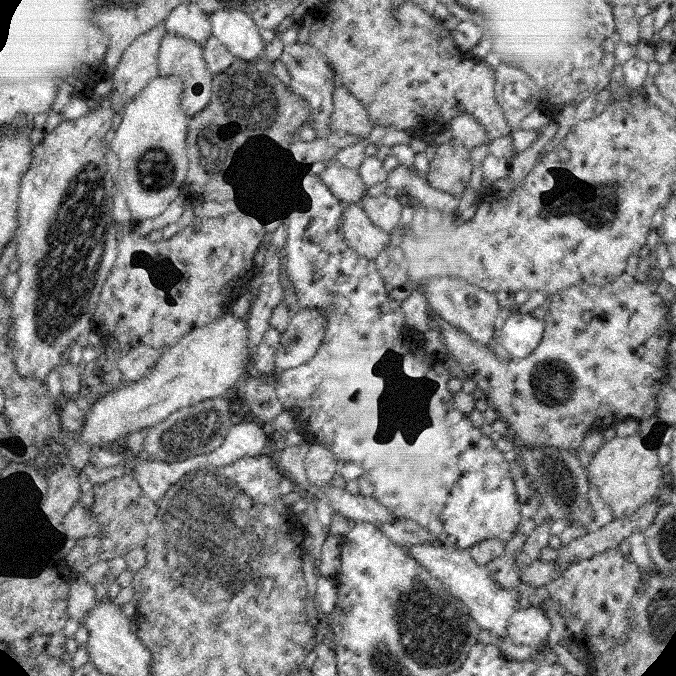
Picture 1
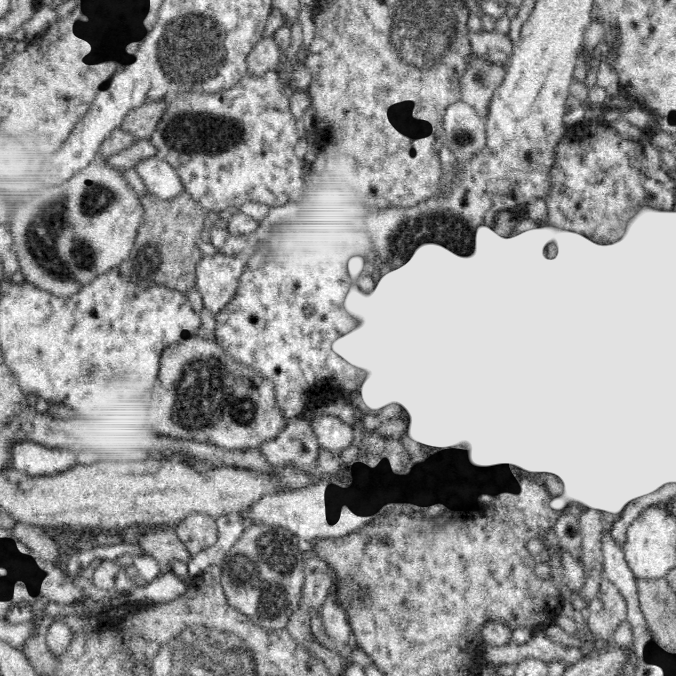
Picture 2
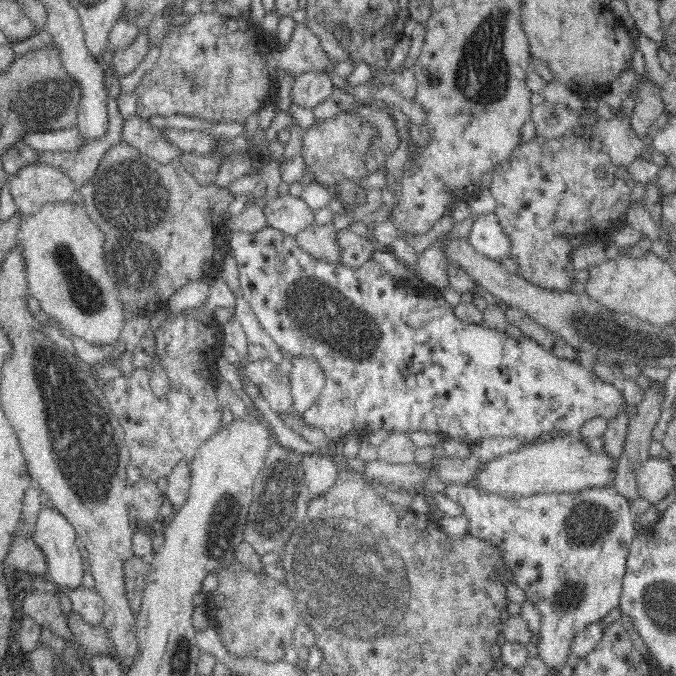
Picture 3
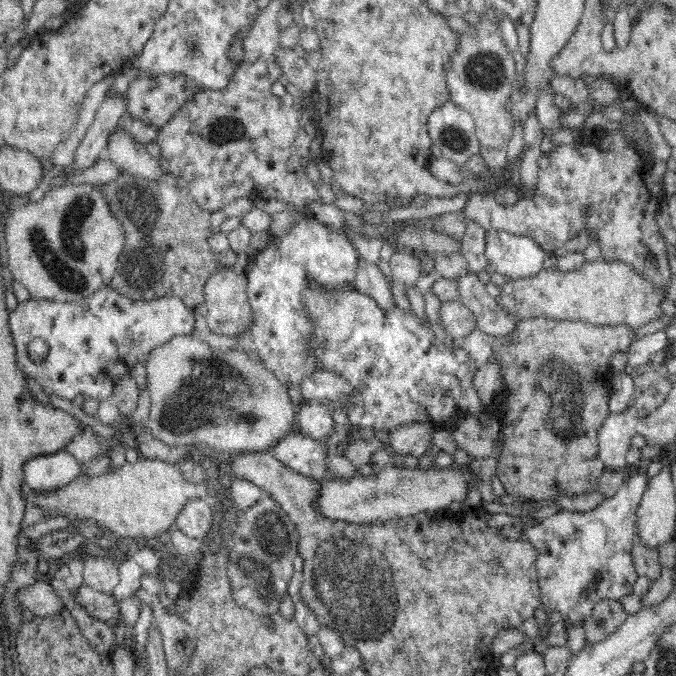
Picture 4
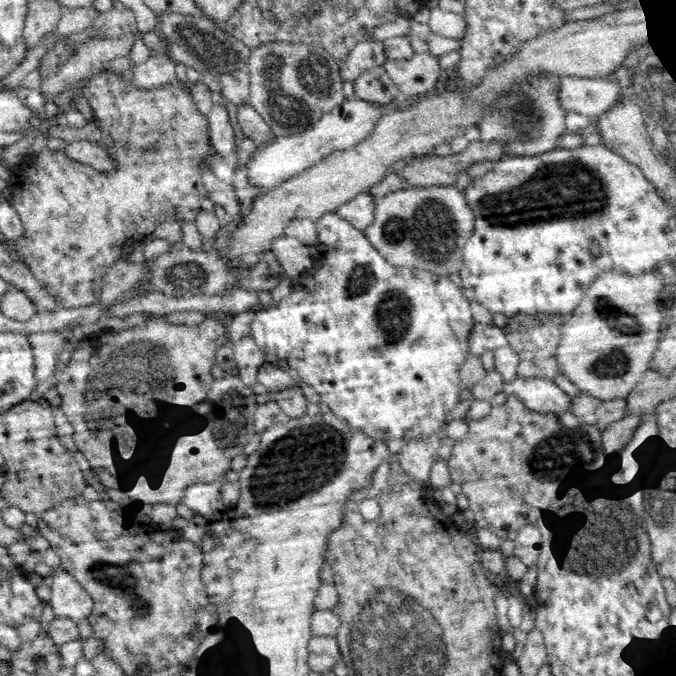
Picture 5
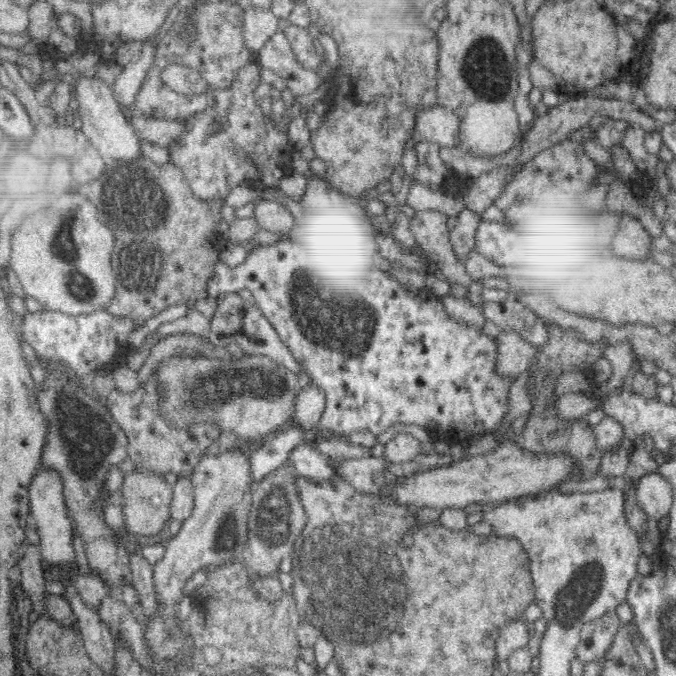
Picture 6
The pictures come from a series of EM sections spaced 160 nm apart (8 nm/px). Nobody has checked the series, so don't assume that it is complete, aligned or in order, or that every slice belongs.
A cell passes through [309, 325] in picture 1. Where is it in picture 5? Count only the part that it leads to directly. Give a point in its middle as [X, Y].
[294, 258]

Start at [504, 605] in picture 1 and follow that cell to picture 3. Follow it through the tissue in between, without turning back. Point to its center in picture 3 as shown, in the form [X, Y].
[565, 465]

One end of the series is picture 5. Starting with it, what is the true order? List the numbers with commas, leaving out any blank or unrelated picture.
5, 2, 4, 6, 3, 1

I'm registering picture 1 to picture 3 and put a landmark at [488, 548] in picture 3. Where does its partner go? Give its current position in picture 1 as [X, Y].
[341, 596]

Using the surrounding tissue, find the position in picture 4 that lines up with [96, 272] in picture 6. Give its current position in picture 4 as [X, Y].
[96, 272]

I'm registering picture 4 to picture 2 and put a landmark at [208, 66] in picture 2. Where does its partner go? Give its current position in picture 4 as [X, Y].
[208, 66]

